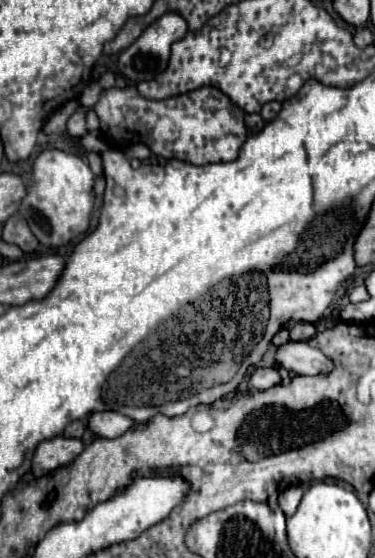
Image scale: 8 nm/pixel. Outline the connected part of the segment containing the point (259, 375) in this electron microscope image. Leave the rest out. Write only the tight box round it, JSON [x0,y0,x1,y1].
[249,367,283,391]

